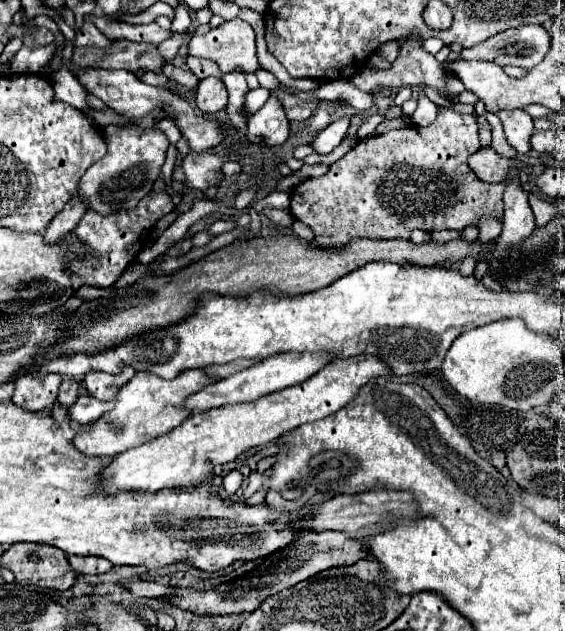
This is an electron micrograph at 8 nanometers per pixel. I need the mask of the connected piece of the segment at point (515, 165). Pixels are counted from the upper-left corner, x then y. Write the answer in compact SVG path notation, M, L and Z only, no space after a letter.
M489 145L489 147L481 147L477 153L469 157L469 167L483 181L499 183L499 181L505 181L513 169L523 169L527 167L527 163L523 163L517 157L503 157Z

